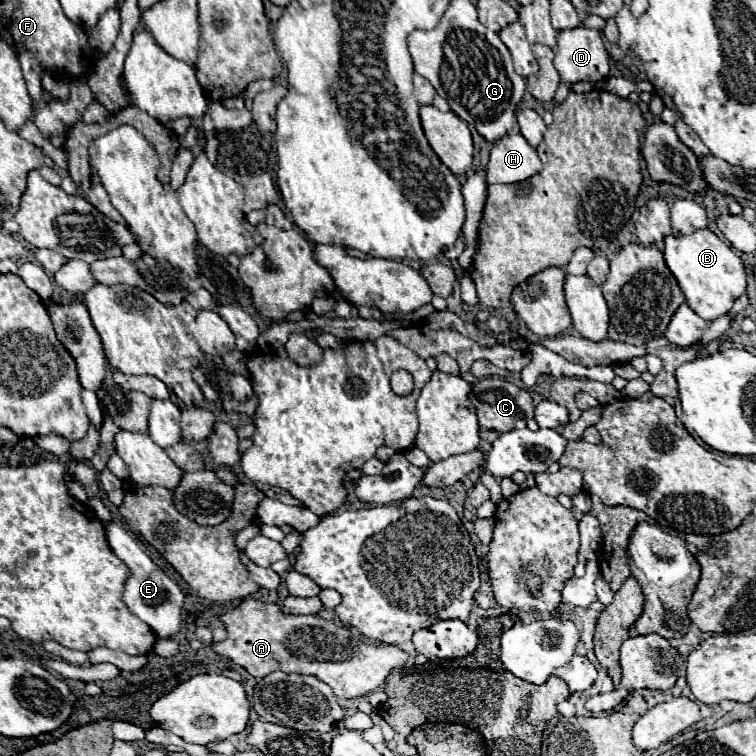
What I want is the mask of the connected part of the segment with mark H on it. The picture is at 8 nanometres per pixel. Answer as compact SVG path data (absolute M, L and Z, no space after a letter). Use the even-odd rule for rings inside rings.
M521 133L501 137L487 165L487 183L519 183L541 171L537 149L531 147Z

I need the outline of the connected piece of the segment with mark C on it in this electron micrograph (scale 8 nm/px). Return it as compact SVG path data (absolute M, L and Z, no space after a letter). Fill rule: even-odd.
M485 377L479 383L473 385L469 393L469 401L477 413L481 431L499 431L507 433L513 429L523 429L529 419L533 419L533 401L531 395L525 389L519 389L517 385L499 379L499 377Z

